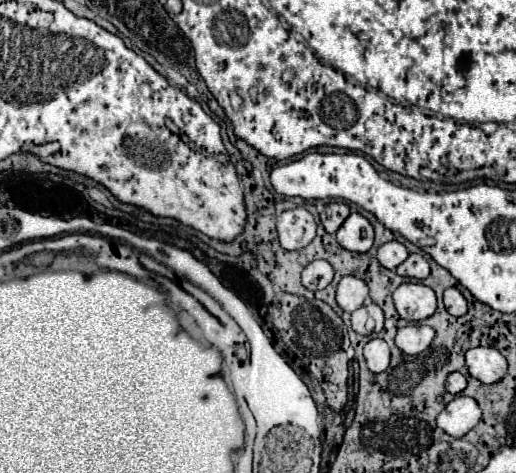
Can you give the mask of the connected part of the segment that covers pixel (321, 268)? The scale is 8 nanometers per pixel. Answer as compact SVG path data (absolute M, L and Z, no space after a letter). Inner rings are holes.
M312 261L302 271L302 285L308 291L326 289L332 283L332 279L334 279L334 269L328 261Z

